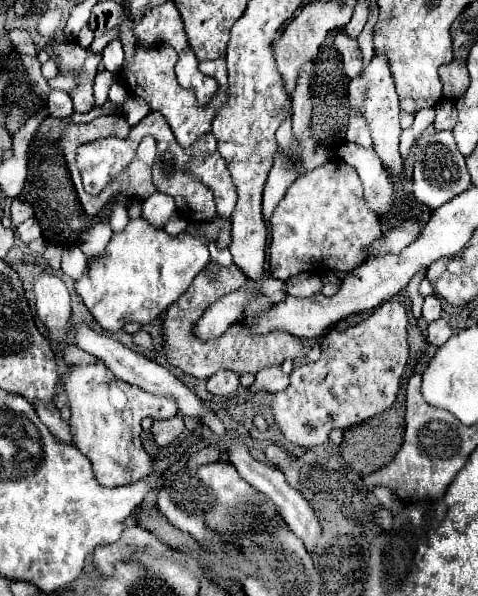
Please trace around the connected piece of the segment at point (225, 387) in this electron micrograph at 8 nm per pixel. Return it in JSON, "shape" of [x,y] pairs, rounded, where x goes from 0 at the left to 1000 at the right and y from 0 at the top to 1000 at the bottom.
{"shape":[[[460,621],[456,628],[439,631],[431,641],[431,651],[439,661],[448,664],[477,664],[481,658],[490,658],[498,651],[498,631],[485,621]]]}

